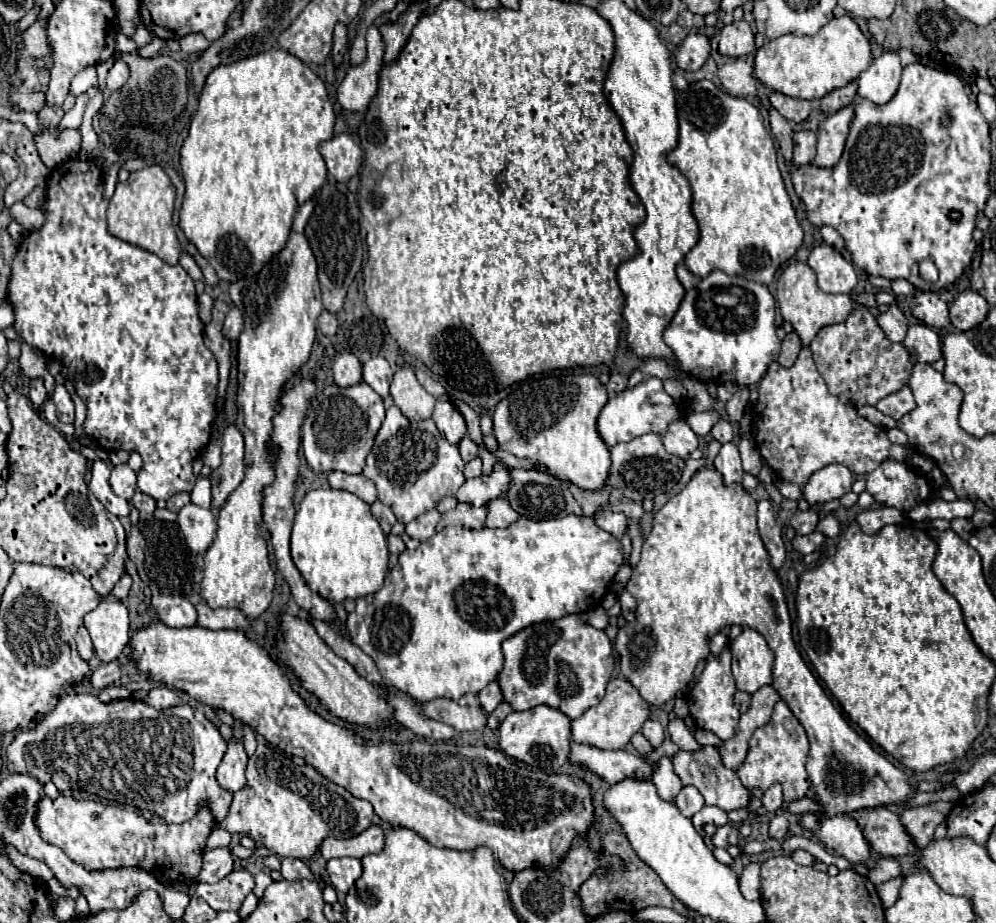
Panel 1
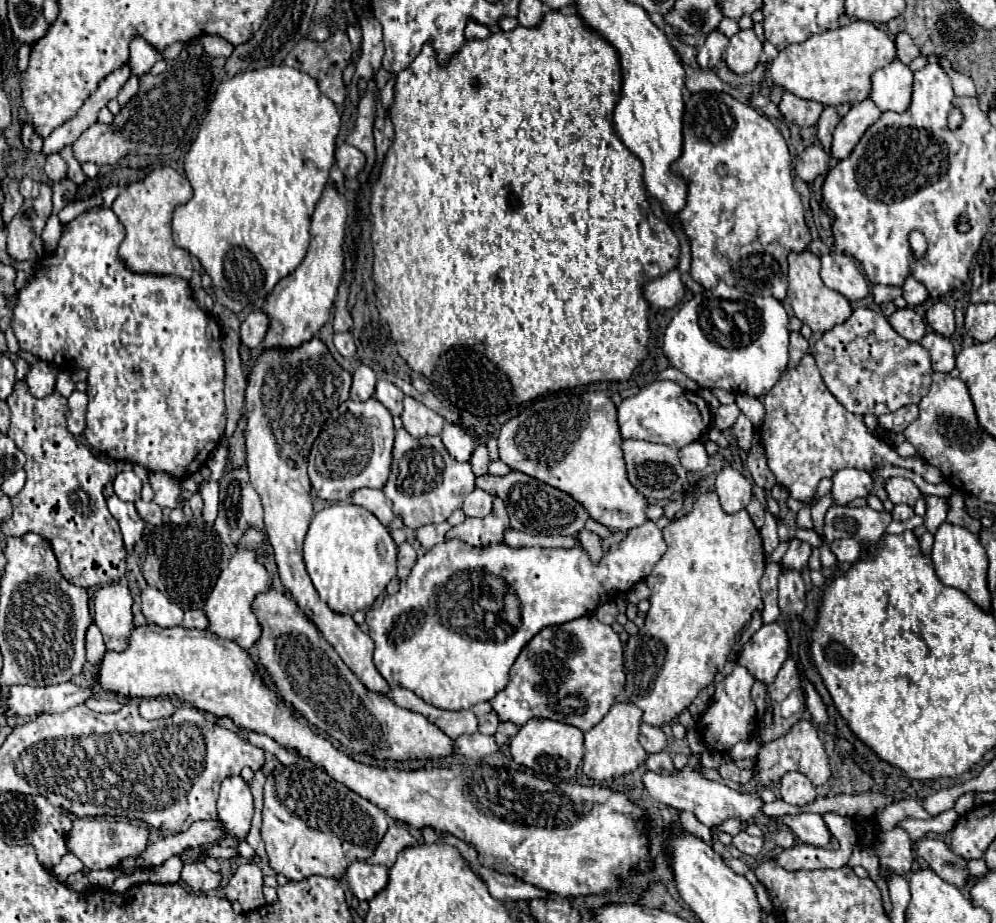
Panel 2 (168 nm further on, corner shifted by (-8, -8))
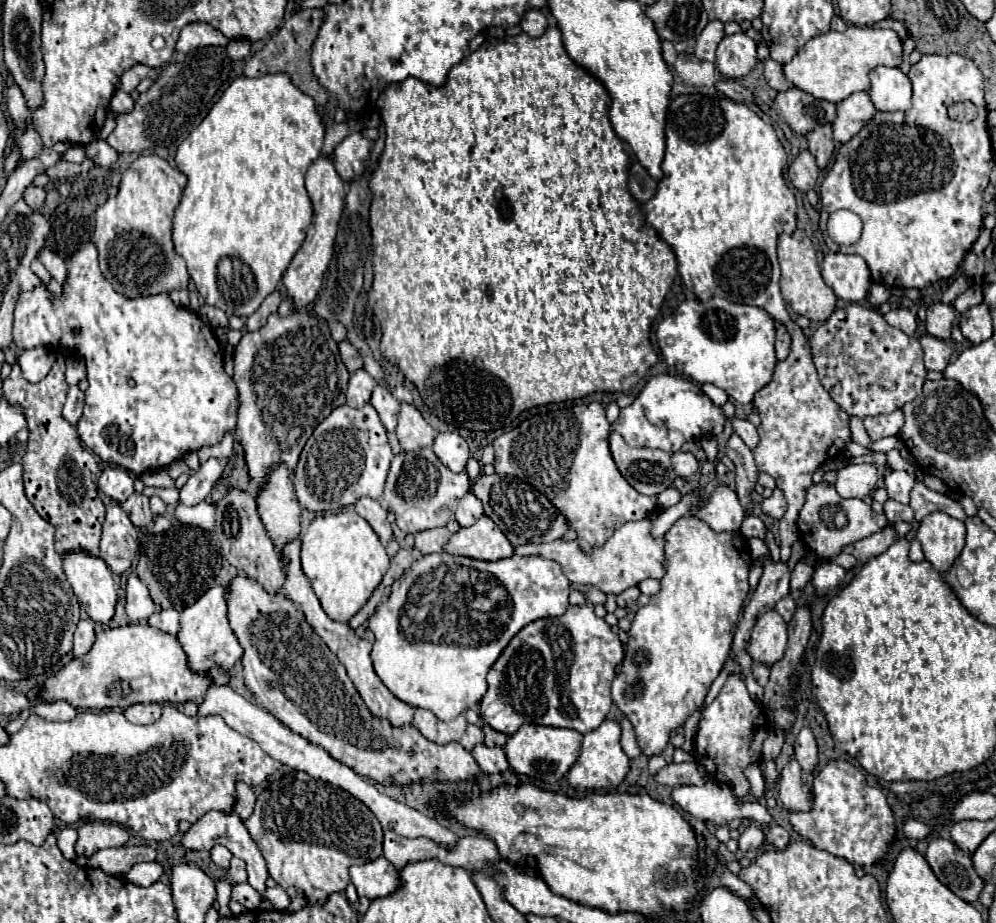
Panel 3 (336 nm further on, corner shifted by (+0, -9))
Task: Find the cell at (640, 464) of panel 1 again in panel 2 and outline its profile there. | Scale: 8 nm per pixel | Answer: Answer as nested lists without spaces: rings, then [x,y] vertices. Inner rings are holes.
[[[623,441],[623,453],[627,463],[627,477],[629,483],[645,497],[645,499],[669,499],[675,493],[683,491],[683,485],[687,483],[687,471],[679,463],[677,449],[669,445],[657,445],[649,441]]]

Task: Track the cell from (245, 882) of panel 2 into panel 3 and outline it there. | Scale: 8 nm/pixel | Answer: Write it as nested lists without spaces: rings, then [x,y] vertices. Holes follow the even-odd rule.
[[[241,858],[231,860],[231,868],[229,868],[229,876],[233,882],[247,882],[247,870],[245,870],[245,862]]]

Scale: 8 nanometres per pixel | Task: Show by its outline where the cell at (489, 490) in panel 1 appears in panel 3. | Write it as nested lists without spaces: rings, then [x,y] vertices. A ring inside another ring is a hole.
[[[467,492],[461,500],[459,506],[455,510],[455,520],[459,522],[459,526],[471,526],[475,520],[479,520],[483,516],[483,506],[479,502],[479,498],[471,492]]]

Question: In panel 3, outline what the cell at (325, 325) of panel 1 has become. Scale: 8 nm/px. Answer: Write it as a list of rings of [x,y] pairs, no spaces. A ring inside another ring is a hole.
[[[343,340],[343,342],[339,344],[339,352],[341,352],[341,360],[343,360],[343,364],[347,366],[349,372],[355,372],[355,370],[363,368],[363,358],[361,358],[359,352],[351,346],[351,342]]]

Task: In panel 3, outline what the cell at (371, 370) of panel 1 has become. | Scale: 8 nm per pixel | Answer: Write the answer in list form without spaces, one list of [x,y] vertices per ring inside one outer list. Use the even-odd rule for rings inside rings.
[[[375,386],[373,396],[371,396],[371,404],[377,410],[383,426],[387,428],[387,432],[395,432],[397,426],[397,418],[399,418],[399,400],[393,398],[393,394],[387,388]]]

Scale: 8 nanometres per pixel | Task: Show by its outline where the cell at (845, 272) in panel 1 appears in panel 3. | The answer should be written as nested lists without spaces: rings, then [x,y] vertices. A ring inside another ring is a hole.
[[[829,252],[821,264],[821,274],[837,298],[847,302],[861,302],[869,294],[871,272],[867,262],[857,254]]]

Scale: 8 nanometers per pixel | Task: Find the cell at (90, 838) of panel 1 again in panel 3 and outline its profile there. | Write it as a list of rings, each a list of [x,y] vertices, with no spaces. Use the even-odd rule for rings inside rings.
[[[85,822],[79,826],[79,840],[75,844],[77,854],[91,856],[101,848],[119,848],[129,840],[125,828],[113,822]]]

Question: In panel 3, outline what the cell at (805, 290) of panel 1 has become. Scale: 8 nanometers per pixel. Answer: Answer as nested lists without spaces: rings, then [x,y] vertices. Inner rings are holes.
[[[799,228],[793,234],[785,234],[785,232],[779,234],[777,254],[779,254],[781,271],[779,286],[785,302],[799,316],[807,316],[809,320],[815,320],[815,322],[827,320],[833,314],[833,310],[835,310],[837,296],[833,294],[833,290],[821,278],[821,270],[819,270],[819,262],[817,262],[817,252],[815,252],[809,236],[803,230],[799,230]]]

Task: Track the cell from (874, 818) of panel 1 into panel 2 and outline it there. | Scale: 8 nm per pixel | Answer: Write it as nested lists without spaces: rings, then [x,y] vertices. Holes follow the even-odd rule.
[[[923,839],[915,845],[917,857],[925,859],[931,869],[947,883],[955,887],[963,887],[969,879],[967,861],[957,857],[943,841],[939,839]]]

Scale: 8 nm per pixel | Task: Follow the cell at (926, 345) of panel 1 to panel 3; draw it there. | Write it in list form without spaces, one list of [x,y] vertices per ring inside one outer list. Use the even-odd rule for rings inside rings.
[[[923,336],[921,346],[925,352],[925,368],[935,370],[935,372],[943,372],[951,360],[951,354],[953,354],[951,348],[935,336]]]

